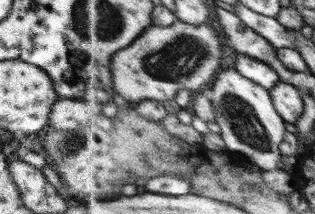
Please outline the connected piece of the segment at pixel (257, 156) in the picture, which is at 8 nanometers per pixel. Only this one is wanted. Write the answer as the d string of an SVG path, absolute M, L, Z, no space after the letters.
M229 68L219 73L209 93L216 110L216 122L221 125L221 134L229 150L263 171L284 170L281 146L288 132L285 120L274 107L270 90Z

